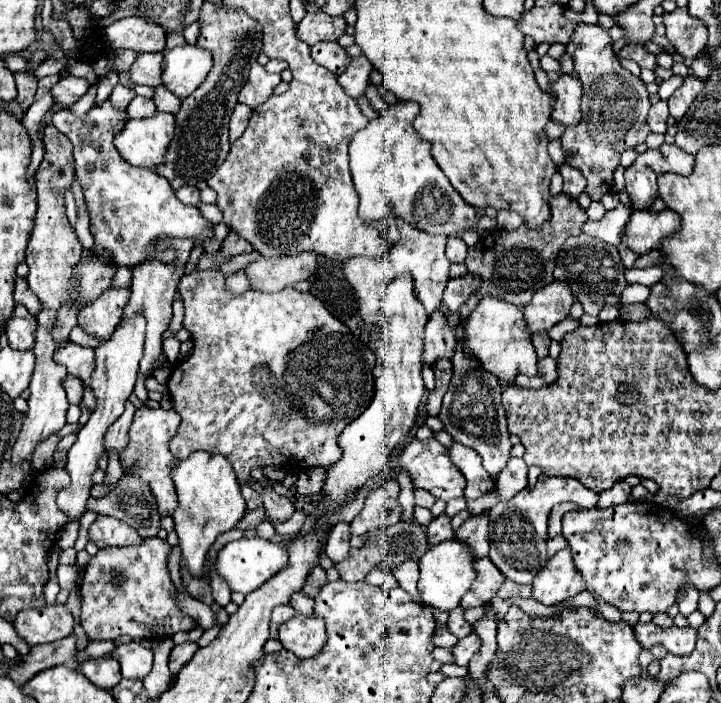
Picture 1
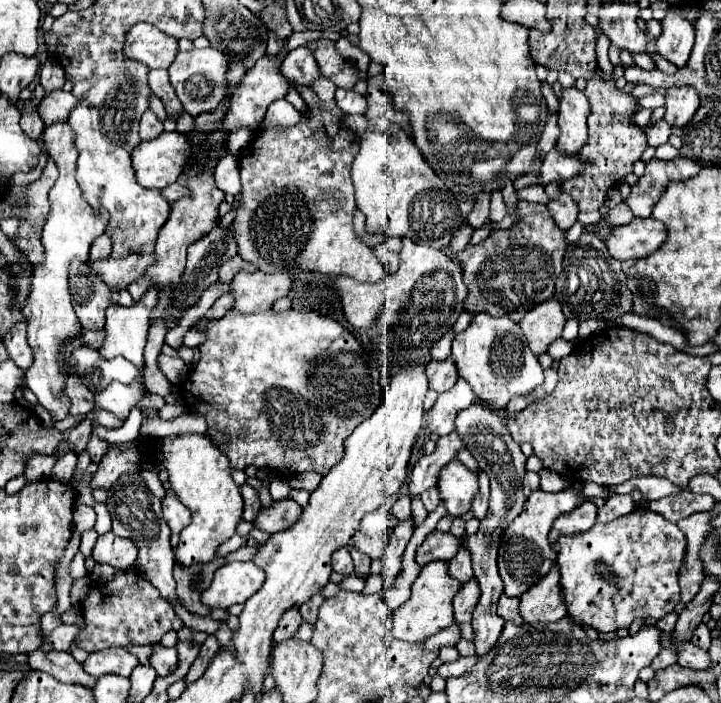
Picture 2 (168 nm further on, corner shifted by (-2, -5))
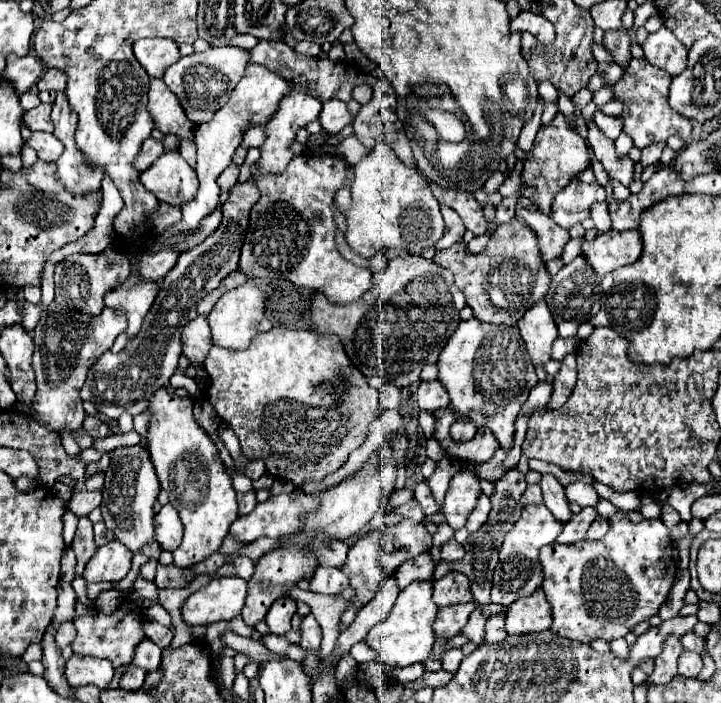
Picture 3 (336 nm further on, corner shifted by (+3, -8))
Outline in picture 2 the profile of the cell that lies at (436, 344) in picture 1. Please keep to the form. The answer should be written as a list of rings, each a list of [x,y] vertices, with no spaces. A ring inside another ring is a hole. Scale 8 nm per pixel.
[[[431,359],[427,365],[425,365],[425,371],[427,371],[427,379],[429,379],[429,387],[435,389],[437,393],[443,393],[443,391],[449,391],[455,381],[457,381],[457,373],[455,373],[455,363],[449,359],[445,361],[435,361]]]

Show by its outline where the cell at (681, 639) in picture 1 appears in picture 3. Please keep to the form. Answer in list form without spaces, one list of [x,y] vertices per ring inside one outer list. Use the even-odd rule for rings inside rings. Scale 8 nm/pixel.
[[[688,650],[682,652],[682,656],[678,658],[678,674],[686,678],[696,678],[700,670],[702,670],[702,656]]]

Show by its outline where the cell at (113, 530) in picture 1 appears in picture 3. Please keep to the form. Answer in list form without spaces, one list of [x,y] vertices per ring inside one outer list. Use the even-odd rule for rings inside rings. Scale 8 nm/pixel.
[[[118,540],[100,546],[84,570],[84,580],[92,582],[120,582],[130,572],[132,552]]]

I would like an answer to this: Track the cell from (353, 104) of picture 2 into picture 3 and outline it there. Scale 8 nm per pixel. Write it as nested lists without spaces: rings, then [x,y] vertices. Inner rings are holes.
[[[328,100],[322,104],[322,112],[318,116],[318,122],[320,122],[324,134],[328,134],[328,136],[338,134],[346,126],[348,120],[350,120],[350,114],[348,114],[348,108],[344,102]]]

